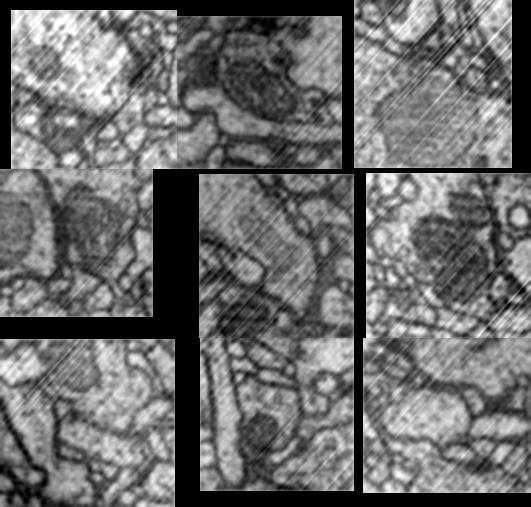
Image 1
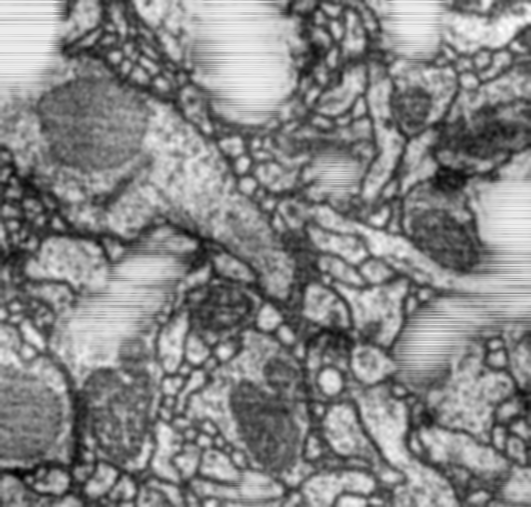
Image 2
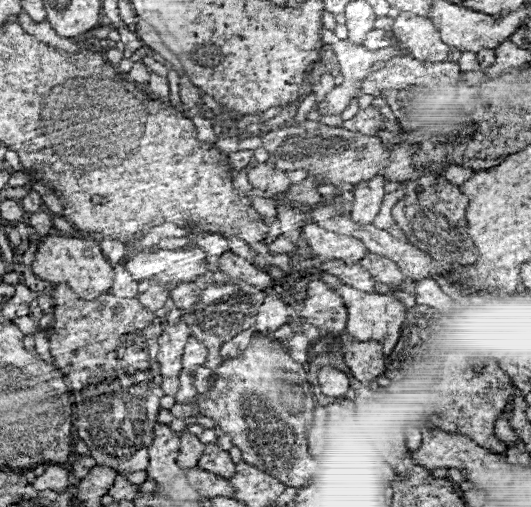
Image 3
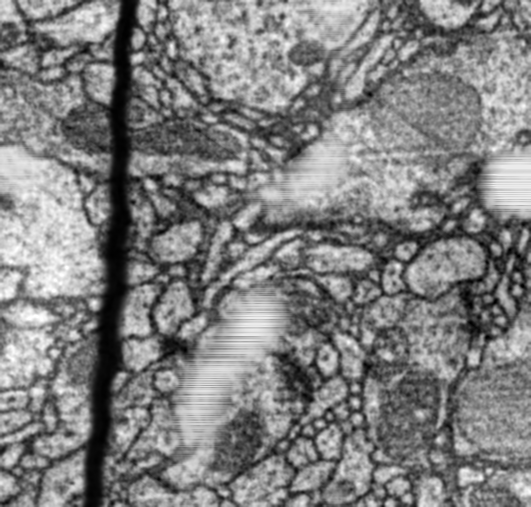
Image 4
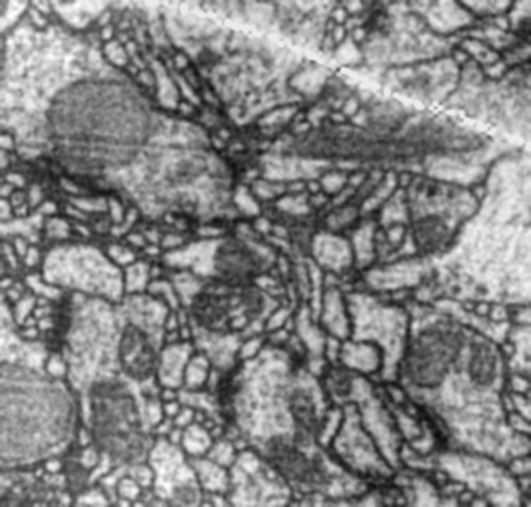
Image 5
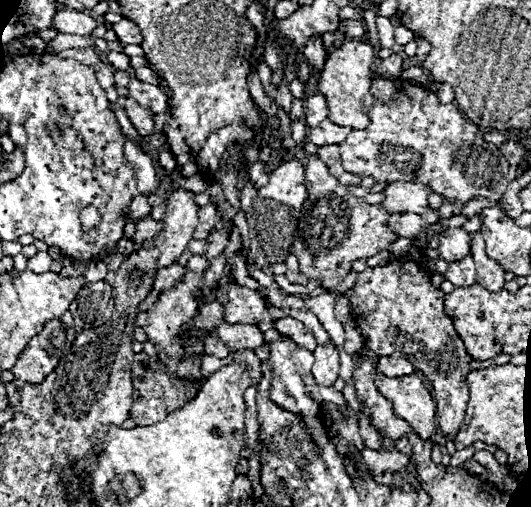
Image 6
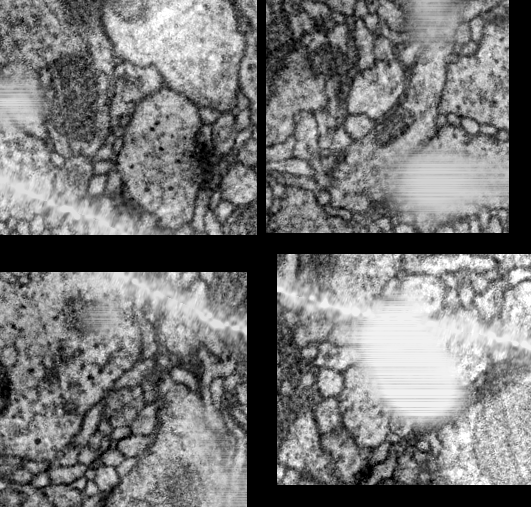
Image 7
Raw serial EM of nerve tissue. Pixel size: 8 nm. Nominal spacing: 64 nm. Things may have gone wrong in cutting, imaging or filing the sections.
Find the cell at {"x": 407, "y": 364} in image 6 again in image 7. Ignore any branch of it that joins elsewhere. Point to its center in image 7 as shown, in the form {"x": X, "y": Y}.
{"x": 356, "y": 126}

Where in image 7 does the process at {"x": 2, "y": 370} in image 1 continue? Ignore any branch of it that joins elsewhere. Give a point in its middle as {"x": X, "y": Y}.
{"x": 306, "y": 132}

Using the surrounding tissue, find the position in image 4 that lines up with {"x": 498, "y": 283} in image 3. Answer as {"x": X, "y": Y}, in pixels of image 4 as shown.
{"x": 57, "y": 286}

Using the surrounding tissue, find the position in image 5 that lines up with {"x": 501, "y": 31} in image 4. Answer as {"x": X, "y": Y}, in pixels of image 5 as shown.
{"x": 29, "y": 35}

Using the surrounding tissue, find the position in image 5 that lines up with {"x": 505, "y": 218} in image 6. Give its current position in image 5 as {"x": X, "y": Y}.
{"x": 153, "y": 468}

